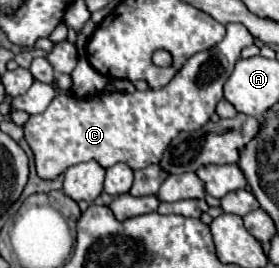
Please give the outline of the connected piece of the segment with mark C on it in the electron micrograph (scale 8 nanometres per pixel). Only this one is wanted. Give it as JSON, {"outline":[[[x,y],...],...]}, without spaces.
{"outline":[[[229,23],[223,43],[215,45],[213,49],[195,53],[185,63],[185,67],[161,89],[147,89],[135,93],[97,93],[89,99],[77,99],[73,93],[63,91],[57,93],[57,97],[43,113],[31,115],[25,123],[25,139],[35,153],[39,177],[55,179],[67,167],[91,159],[95,159],[105,169],[115,163],[127,163],[131,169],[143,169],[147,165],[159,163],[159,157],[163,157],[163,149],[167,149],[175,135],[179,135],[181,131],[195,131],[203,127],[215,113],[217,103],[223,99],[223,81],[227,81],[231,69],[235,67],[235,61],[241,55],[241,49],[247,45],[253,45],[253,35],[247,31],[247,27],[241,23]]]}

